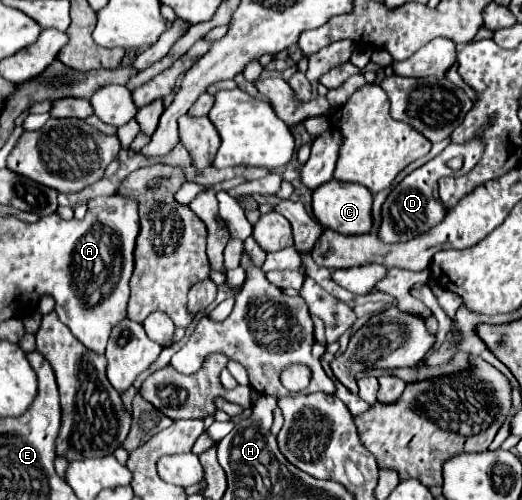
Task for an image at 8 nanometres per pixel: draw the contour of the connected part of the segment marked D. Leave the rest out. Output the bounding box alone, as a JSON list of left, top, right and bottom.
[378,139,484,243]

